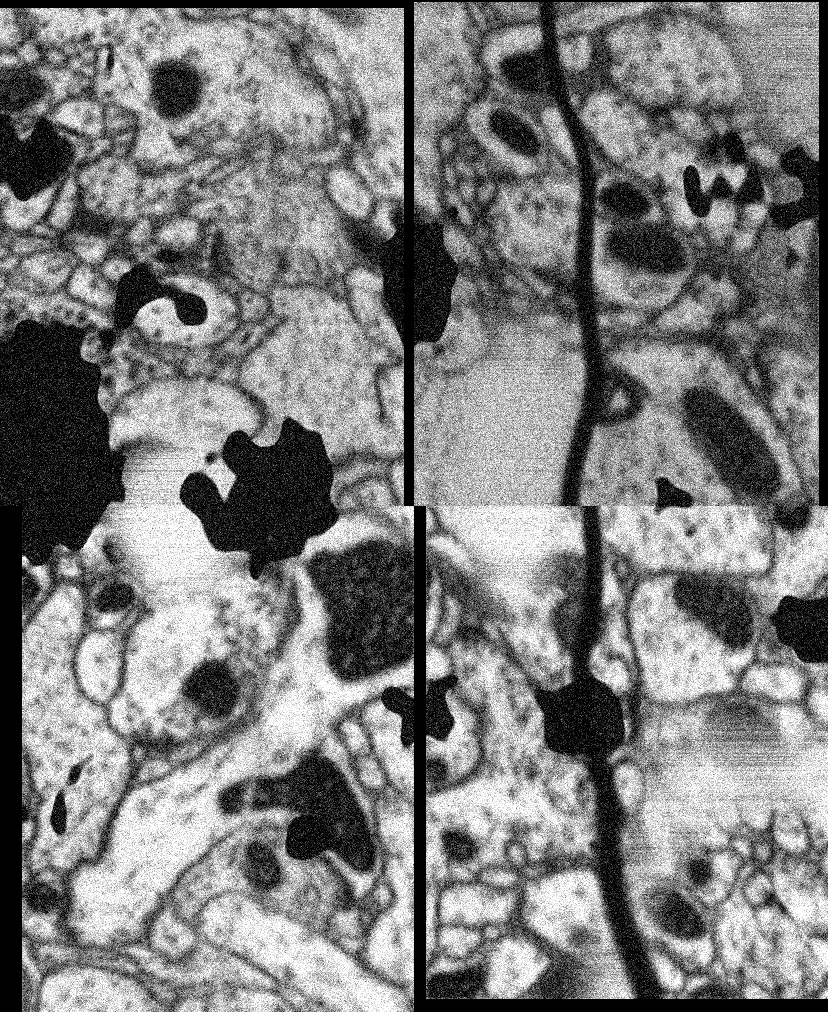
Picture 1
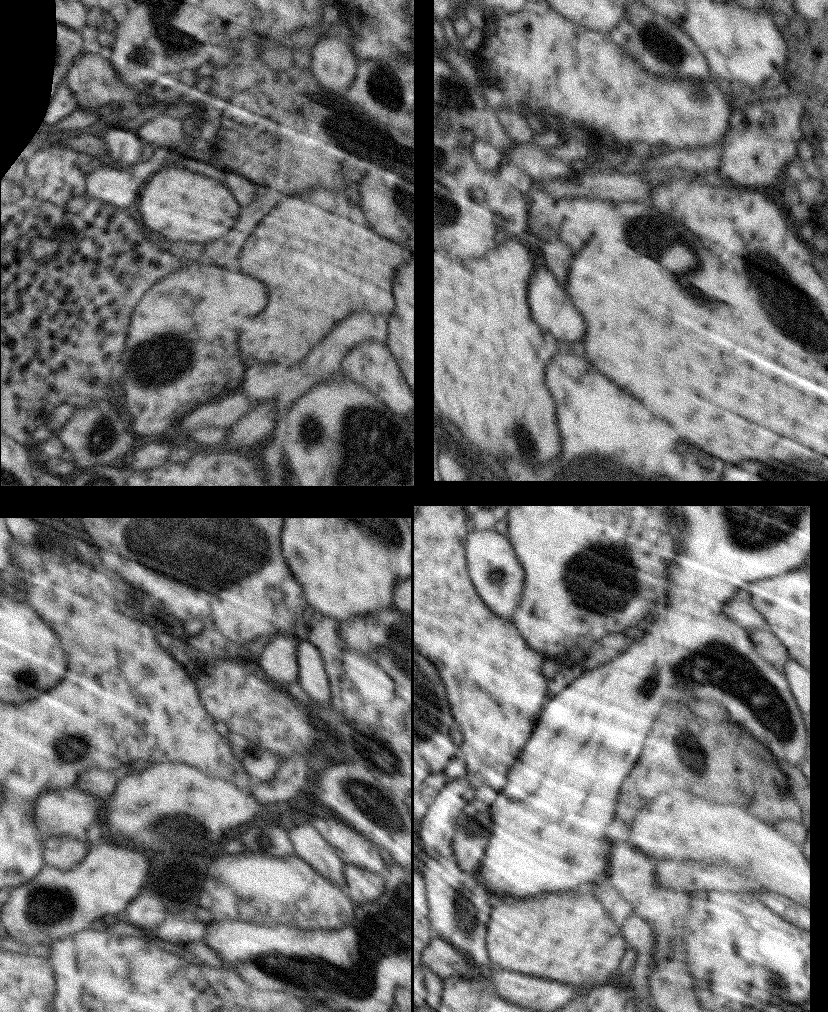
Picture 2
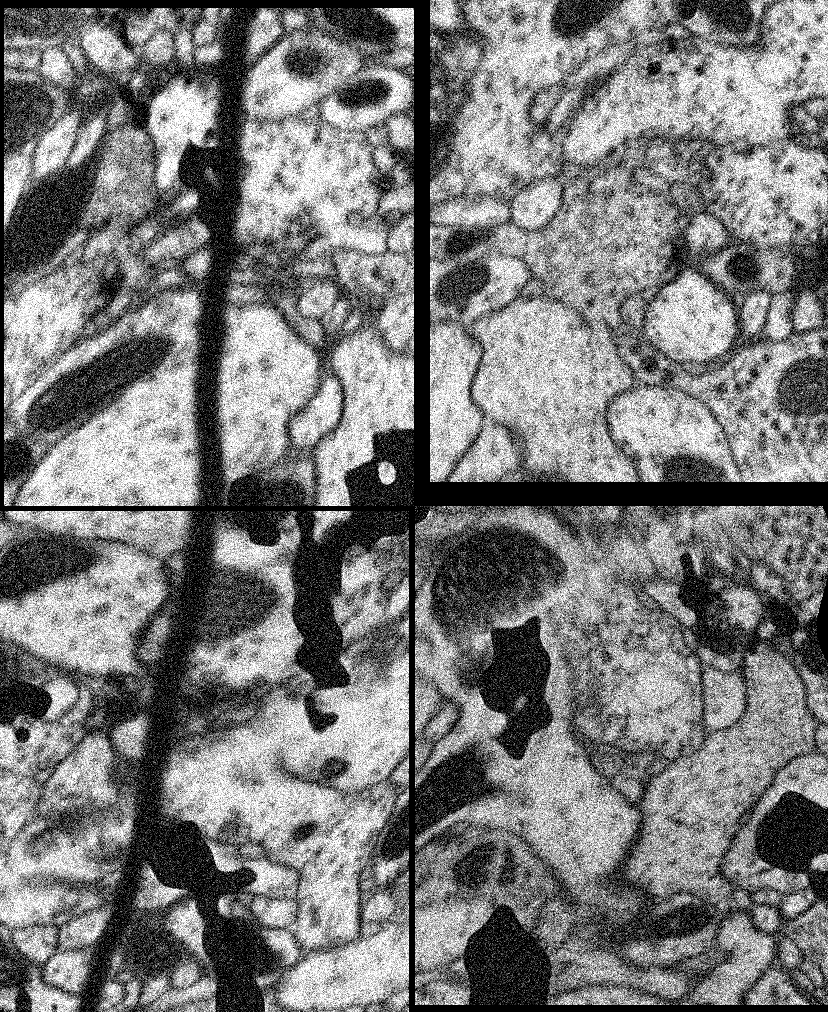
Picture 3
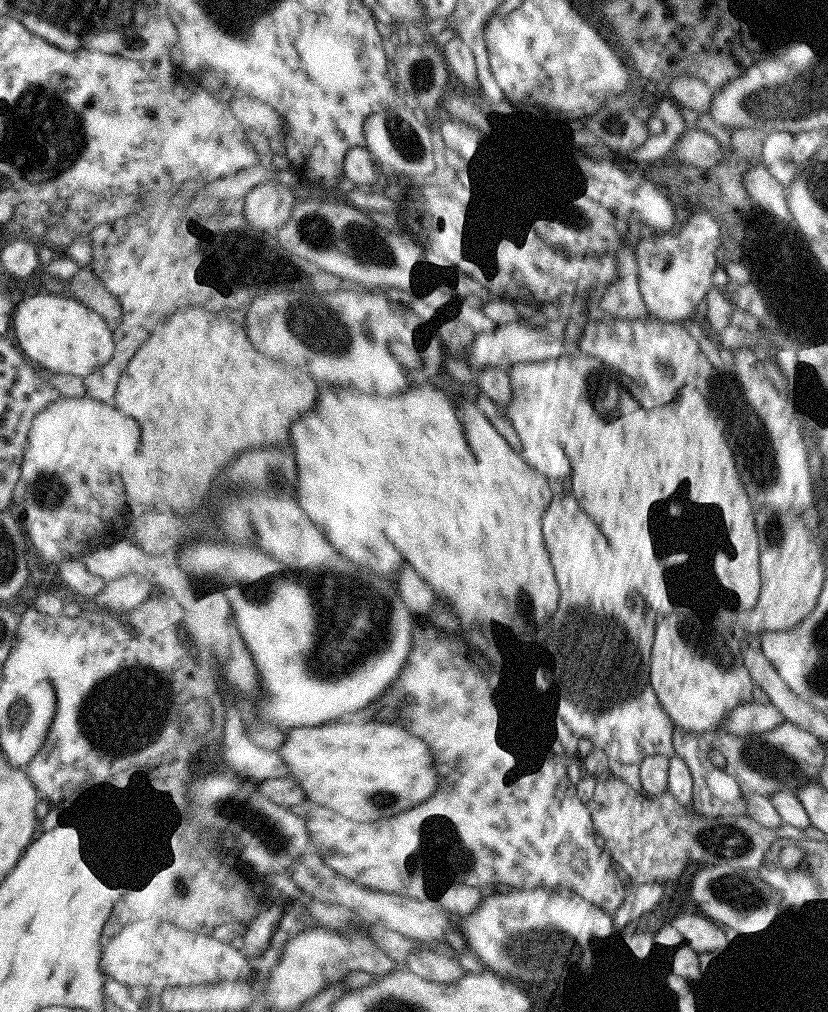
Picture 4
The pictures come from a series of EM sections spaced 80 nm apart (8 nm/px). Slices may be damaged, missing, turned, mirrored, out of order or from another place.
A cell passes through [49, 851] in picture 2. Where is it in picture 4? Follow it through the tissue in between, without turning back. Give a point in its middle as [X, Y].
[436, 968]

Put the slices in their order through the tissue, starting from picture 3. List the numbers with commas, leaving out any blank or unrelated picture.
3, 1, 2, 4

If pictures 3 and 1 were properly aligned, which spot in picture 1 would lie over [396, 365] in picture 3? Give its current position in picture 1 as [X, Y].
[454, 374]

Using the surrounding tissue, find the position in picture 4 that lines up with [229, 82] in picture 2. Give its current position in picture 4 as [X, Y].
[100, 210]

